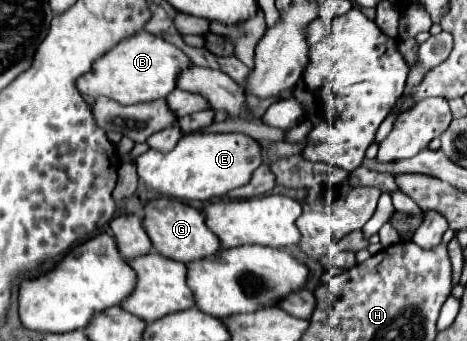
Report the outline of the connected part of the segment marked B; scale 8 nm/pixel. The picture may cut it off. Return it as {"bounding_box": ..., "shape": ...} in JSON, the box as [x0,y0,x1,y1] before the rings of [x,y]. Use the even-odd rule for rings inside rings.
{"bounding_box":[76,32,192,104],"shape":[[[138,32],[120,40],[112,50],[100,56],[92,70],[76,80],[76,86],[82,94],[90,98],[106,96],[120,104],[138,104],[166,98],[178,84],[178,76],[192,66],[192,60],[174,44],[166,42],[162,36],[150,32]]]}

